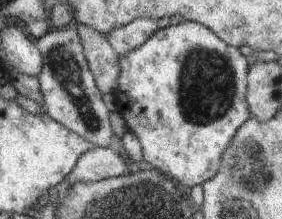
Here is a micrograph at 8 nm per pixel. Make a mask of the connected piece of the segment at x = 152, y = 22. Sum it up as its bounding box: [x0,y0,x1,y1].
[106,17,158,58]

